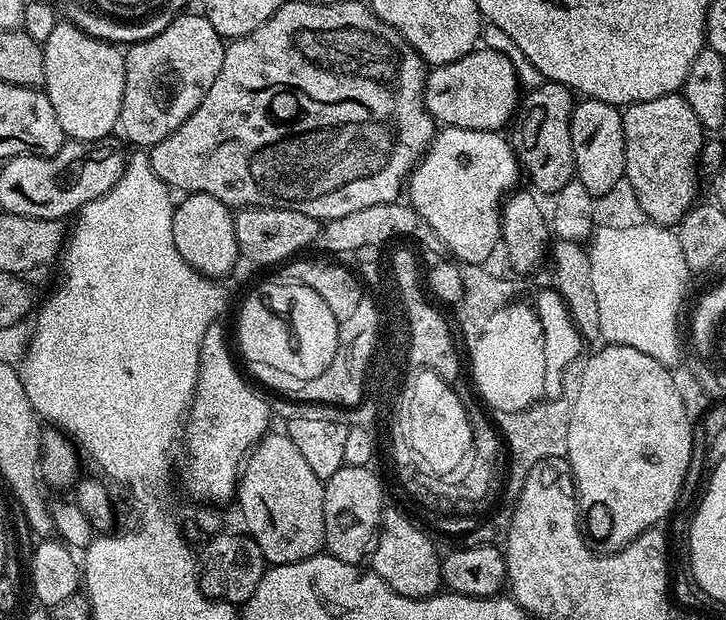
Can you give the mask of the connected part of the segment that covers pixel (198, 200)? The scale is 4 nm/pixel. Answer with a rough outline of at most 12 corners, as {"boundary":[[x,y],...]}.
{"boundary":[[205,192],[175,205],[174,246],[224,278],[241,259],[234,212]]}

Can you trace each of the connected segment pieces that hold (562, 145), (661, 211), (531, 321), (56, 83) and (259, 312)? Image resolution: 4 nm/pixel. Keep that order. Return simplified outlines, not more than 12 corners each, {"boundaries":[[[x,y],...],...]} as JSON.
{"boundaries":[[[572,89],[523,93],[510,143],[537,193],[575,177]],[[682,94],[629,104],[624,174],[651,223],[698,200],[706,130]],[[504,306],[468,360],[481,401],[537,403],[542,326]],[[67,22],[42,88],[68,140],[117,131],[124,52]],[[260,284],[236,324],[250,363],[316,378],[340,321],[310,286]]]}

